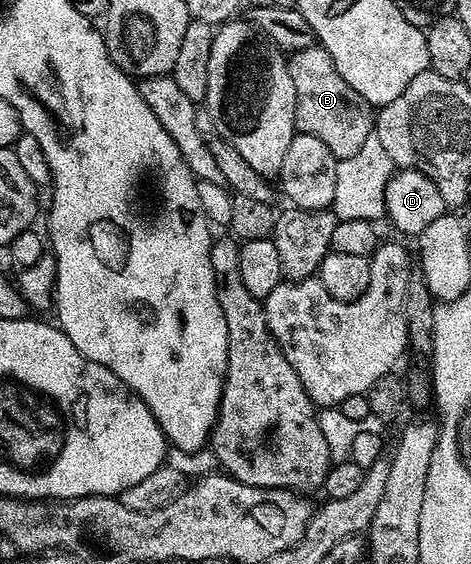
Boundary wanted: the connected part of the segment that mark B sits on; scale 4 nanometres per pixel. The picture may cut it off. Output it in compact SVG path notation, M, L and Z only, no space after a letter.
M313 45L301 51L291 52L287 65L290 81L294 81L294 93L296 94L297 132L310 137L318 137L318 141L323 141L326 144L326 149L330 149L330 153L334 153L337 160L351 157L357 153L358 149L365 144L366 137L374 131L372 104L366 102L358 93L354 93L354 89L350 89L350 85L346 85L346 81L342 81L330 53L326 53L326 49L322 46Z

